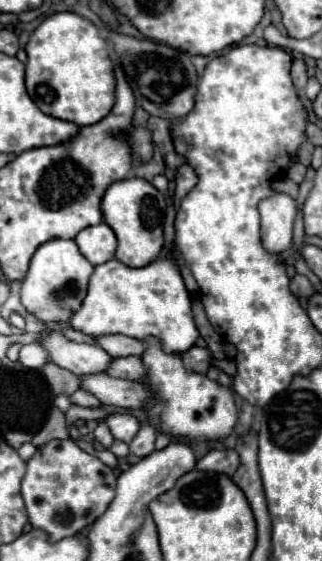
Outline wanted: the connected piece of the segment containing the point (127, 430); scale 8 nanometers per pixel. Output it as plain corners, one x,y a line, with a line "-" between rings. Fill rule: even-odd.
113,413
105,419
105,423
107,423
109,431
113,433
113,437
119,441
125,441
125,443
131,443
141,427
139,421
129,413

